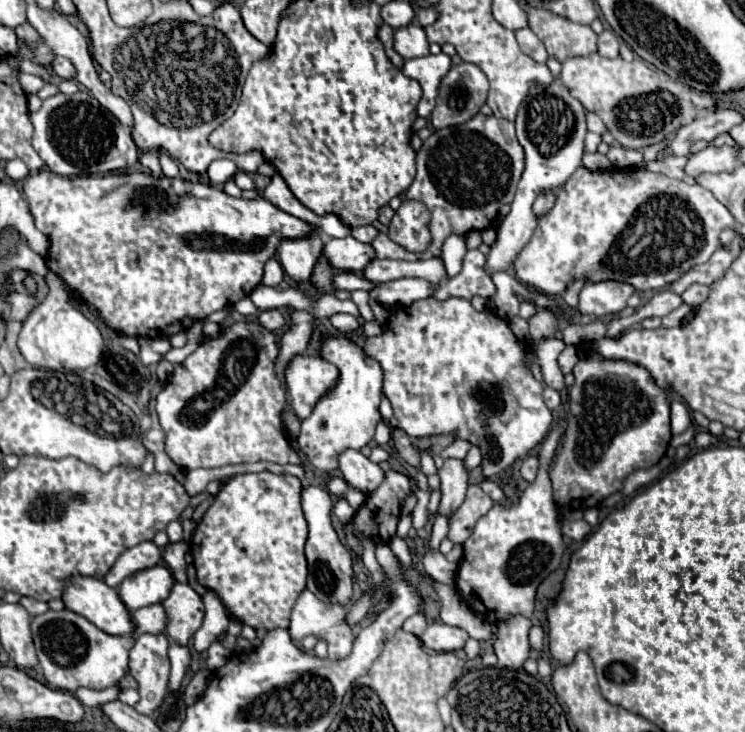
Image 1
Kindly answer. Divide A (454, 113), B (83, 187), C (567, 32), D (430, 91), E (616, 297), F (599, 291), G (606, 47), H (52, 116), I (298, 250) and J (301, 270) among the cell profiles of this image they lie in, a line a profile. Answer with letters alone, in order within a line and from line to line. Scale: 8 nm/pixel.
A
B
C
D
E F
G
H
I J

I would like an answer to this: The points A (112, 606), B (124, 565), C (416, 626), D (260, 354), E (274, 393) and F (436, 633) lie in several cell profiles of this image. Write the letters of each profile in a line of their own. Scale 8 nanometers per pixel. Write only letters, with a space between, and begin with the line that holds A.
A
B
C
D E
F

